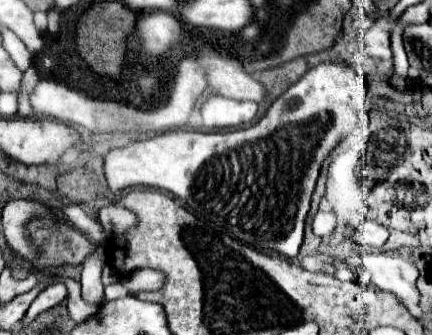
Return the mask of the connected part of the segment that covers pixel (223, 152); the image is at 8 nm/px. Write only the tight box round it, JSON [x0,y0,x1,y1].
[105,63,367,259]

